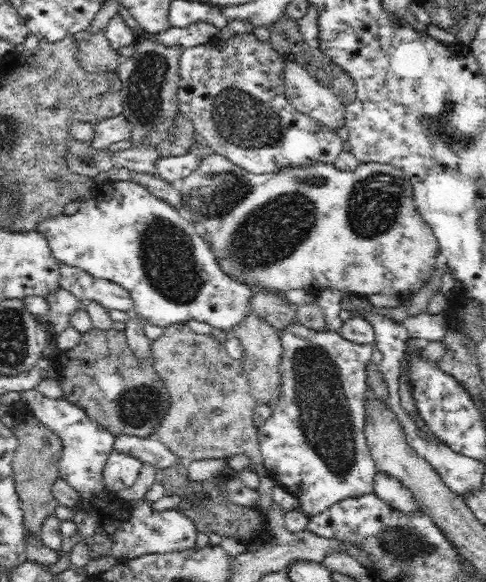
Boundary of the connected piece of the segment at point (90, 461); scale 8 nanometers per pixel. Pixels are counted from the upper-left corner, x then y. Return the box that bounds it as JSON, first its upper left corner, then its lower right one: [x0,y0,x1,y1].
[22,389,197,560]

